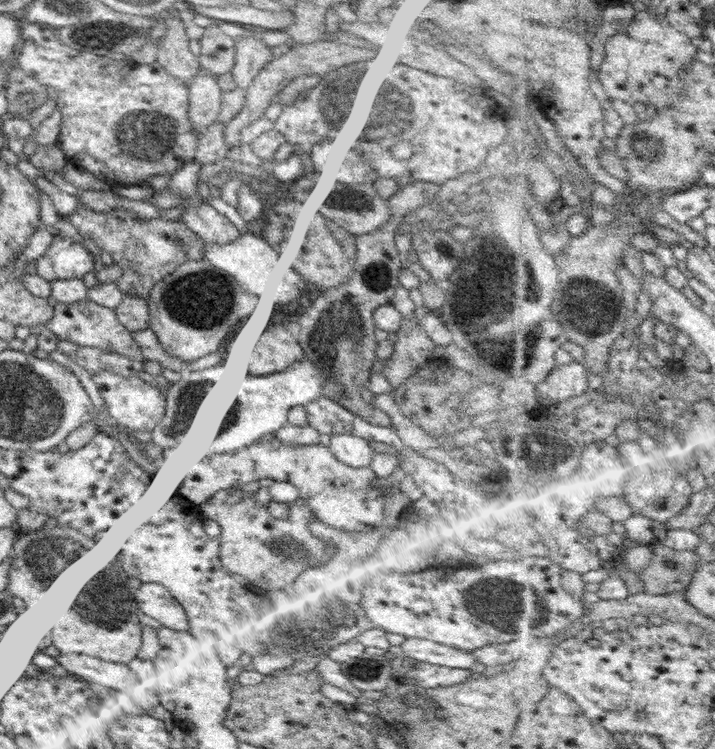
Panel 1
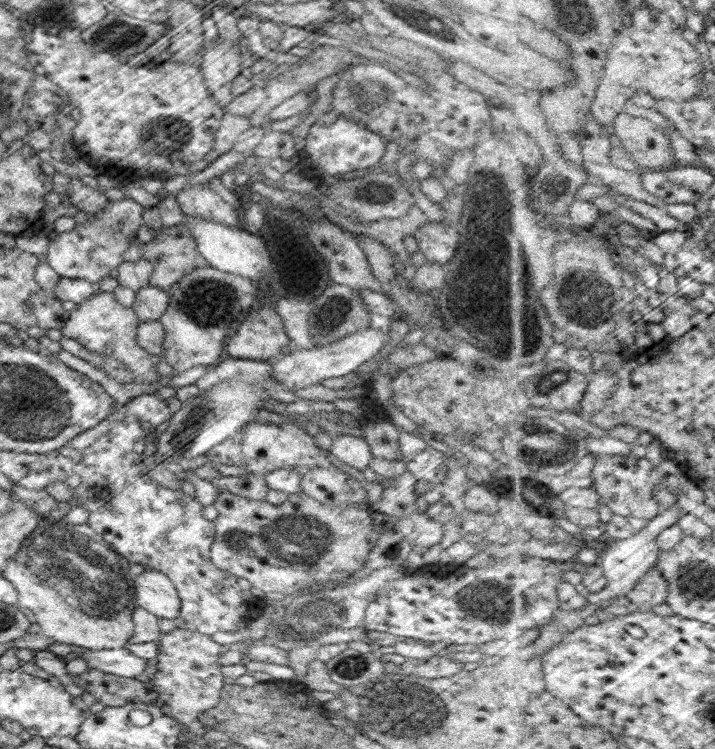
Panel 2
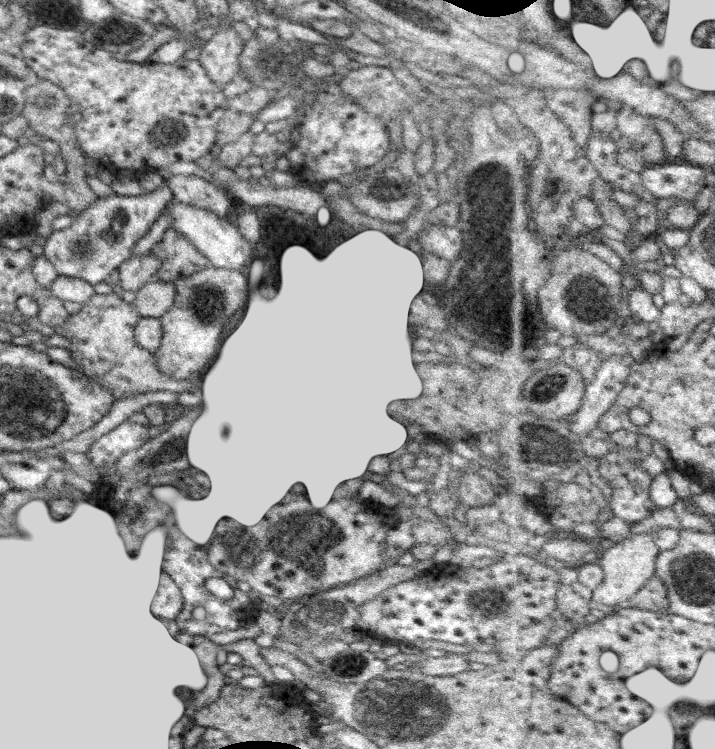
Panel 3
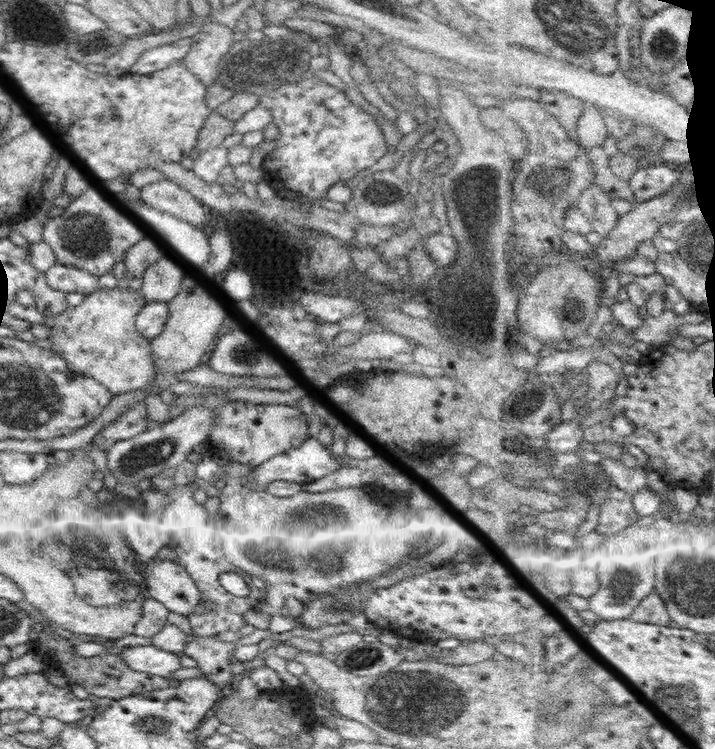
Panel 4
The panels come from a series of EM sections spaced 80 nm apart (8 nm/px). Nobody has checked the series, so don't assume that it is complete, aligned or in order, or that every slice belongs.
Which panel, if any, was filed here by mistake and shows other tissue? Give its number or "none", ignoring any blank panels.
none

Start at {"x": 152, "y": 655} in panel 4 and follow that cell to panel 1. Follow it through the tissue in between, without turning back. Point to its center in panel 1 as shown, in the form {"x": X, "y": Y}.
{"x": 108, "y": 675}

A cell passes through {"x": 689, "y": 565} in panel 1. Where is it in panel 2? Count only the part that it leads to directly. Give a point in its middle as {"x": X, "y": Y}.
{"x": 654, "y": 591}

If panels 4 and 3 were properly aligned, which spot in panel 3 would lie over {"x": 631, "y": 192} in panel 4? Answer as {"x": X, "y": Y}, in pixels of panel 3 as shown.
{"x": 644, "y": 186}

